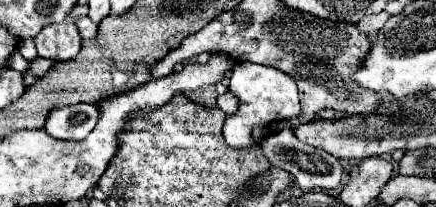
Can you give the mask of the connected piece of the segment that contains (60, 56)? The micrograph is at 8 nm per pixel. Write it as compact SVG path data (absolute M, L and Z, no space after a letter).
M71 21L45 26L33 38L33 42L39 56L55 62L71 60L75 54L79 54L79 48L81 48L81 36L77 32L77 26Z

